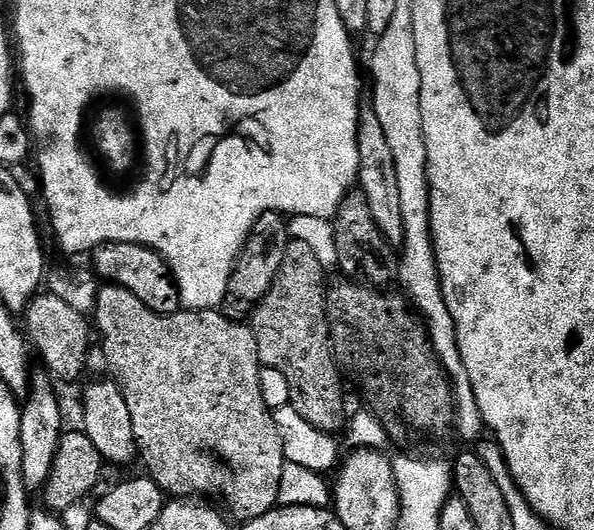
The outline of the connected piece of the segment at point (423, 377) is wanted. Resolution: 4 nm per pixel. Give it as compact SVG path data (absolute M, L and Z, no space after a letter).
M350 279L330 282L326 290L327 323L331 326L331 347L337 364L344 374L352 373L363 392L366 408L380 419L404 417L415 429L423 433L443 433L455 423L455 399L451 396L451 379L427 338L426 324L409 304L406 296L398 292L380 291Z

